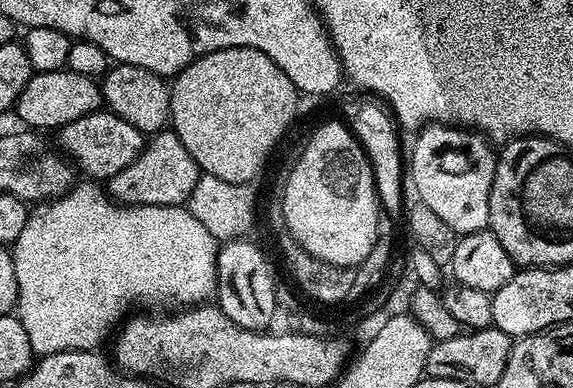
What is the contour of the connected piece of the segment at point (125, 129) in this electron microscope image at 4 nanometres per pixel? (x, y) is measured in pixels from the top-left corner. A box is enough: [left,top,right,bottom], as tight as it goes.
[58,111,146,183]

